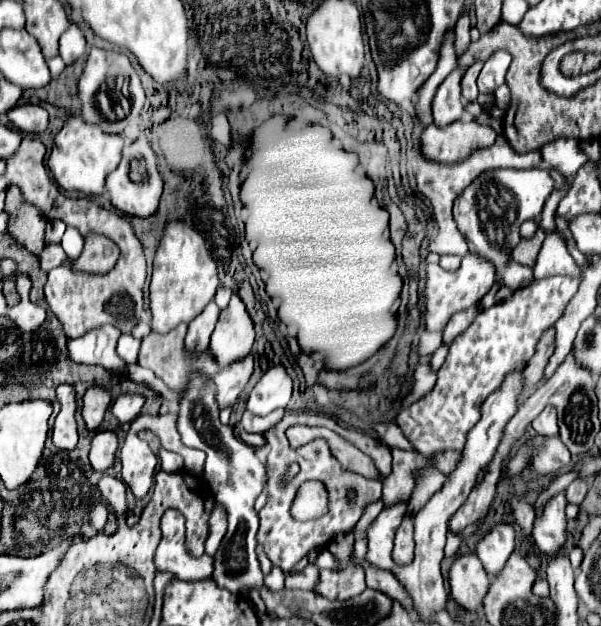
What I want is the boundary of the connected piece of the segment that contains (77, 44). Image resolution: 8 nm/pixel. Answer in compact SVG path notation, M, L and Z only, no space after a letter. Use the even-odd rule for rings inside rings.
M70 25L64 35L60 37L60 57L64 59L66 65L72 65L80 55L84 55L86 51L86 41L84 41L84 33L80 31L78 25Z

